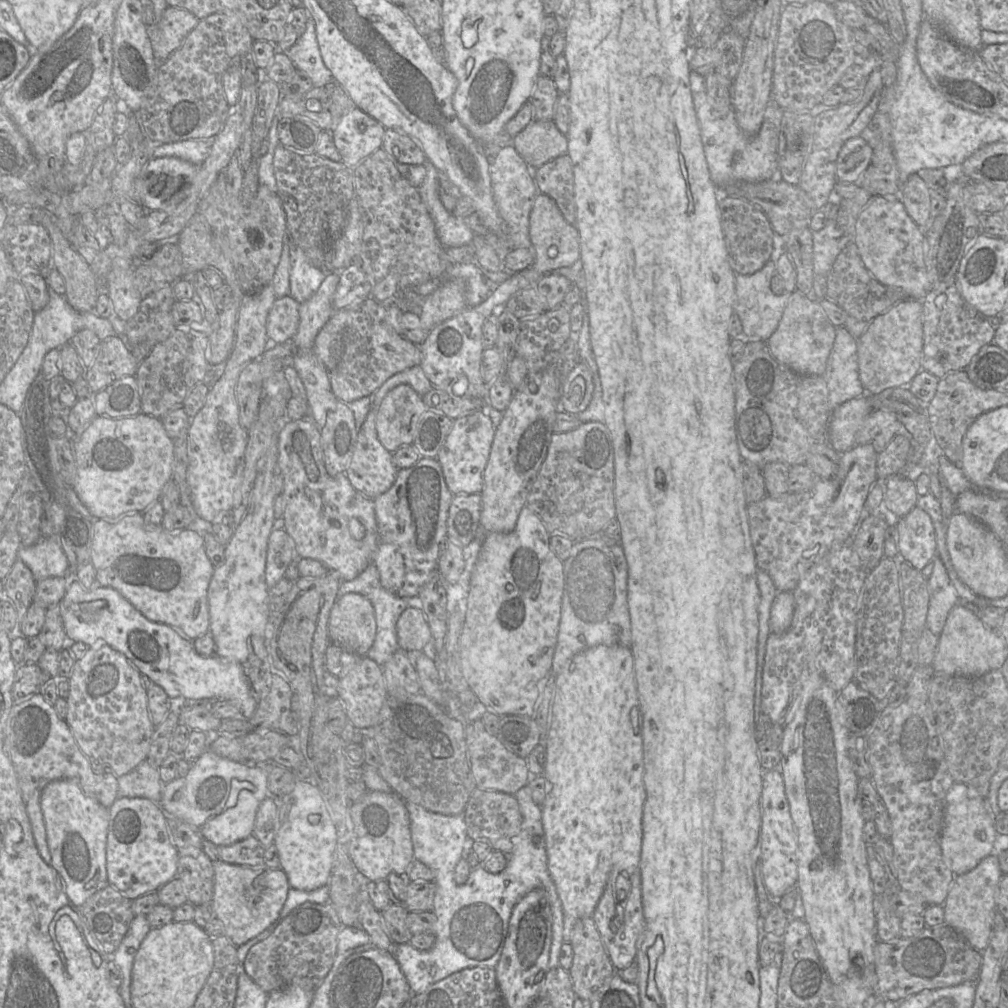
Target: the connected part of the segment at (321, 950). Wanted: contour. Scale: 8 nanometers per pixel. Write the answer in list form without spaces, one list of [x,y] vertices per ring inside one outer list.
[[[302,903],[294,908],[265,940],[252,946],[244,968],[247,975],[266,993],[297,985],[315,990],[331,970],[337,952],[337,935],[343,927],[329,903]]]

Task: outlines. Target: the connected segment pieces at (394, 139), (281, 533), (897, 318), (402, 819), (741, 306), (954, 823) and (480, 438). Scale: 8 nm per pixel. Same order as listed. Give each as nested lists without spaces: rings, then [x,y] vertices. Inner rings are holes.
[[[385,130],[382,148],[400,164],[423,165],[427,161],[419,143],[399,130]]]
[[[285,529],[272,530],[268,539],[265,579],[268,589],[284,578],[289,565],[298,557],[295,542]]]
[[[905,299],[877,316],[857,338],[859,378],[869,395],[908,386],[921,370],[923,354],[922,300]]]
[[[368,791],[350,808],[353,836],[348,854],[358,871],[370,881],[385,880],[390,874],[405,875],[414,860],[409,813],[394,792]]]
[[[770,259],[753,274],[735,274],[734,313],[737,314],[742,323],[742,340],[745,343],[758,340],[766,342],[778,327],[790,294],[785,292],[776,295],[772,292],[770,282],[775,272],[775,262]]]
[[[964,783],[952,785],[945,798],[941,849],[944,863],[955,875],[972,870],[983,858],[992,854],[998,835],[995,820],[987,798],[982,798]]]
[[[481,411],[454,420],[453,429],[436,456],[446,485],[453,495],[480,494],[482,491],[483,473],[489,459],[495,431],[491,419]]]

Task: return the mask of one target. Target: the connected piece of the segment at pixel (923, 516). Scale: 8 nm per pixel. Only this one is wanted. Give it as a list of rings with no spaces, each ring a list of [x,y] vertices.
[[[918,506],[895,522],[898,551],[904,561],[921,571],[936,552],[936,532],[930,516]]]

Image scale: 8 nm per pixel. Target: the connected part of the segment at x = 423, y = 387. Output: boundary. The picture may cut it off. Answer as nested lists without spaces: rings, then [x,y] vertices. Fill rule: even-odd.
[[[415,366],[400,372],[388,379],[372,396],[372,406],[378,408],[386,395],[400,385],[412,387],[421,397],[433,389],[420,366]]]

